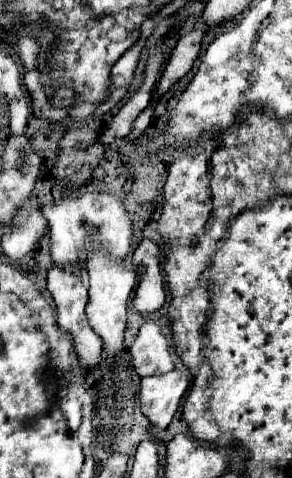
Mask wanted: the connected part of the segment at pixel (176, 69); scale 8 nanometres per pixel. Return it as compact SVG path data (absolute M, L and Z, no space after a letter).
M192 30L190 34L182 36L174 48L174 52L170 54L164 72L158 80L156 86L156 94L162 96L164 92L168 92L186 72L190 72L190 68L194 66L198 54L200 54L200 42L202 42L204 32L202 30Z

